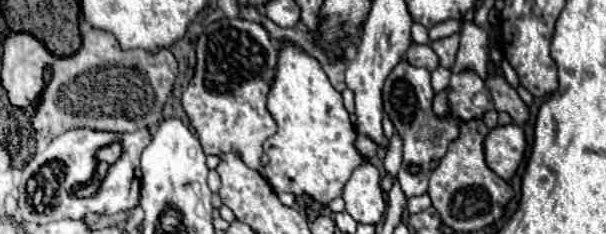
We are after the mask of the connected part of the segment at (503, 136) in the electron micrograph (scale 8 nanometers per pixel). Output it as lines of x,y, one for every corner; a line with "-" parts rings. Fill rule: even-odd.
516,124
492,128
484,140
484,152
490,170
494,170
502,180
508,182
524,160
526,152
524,130

